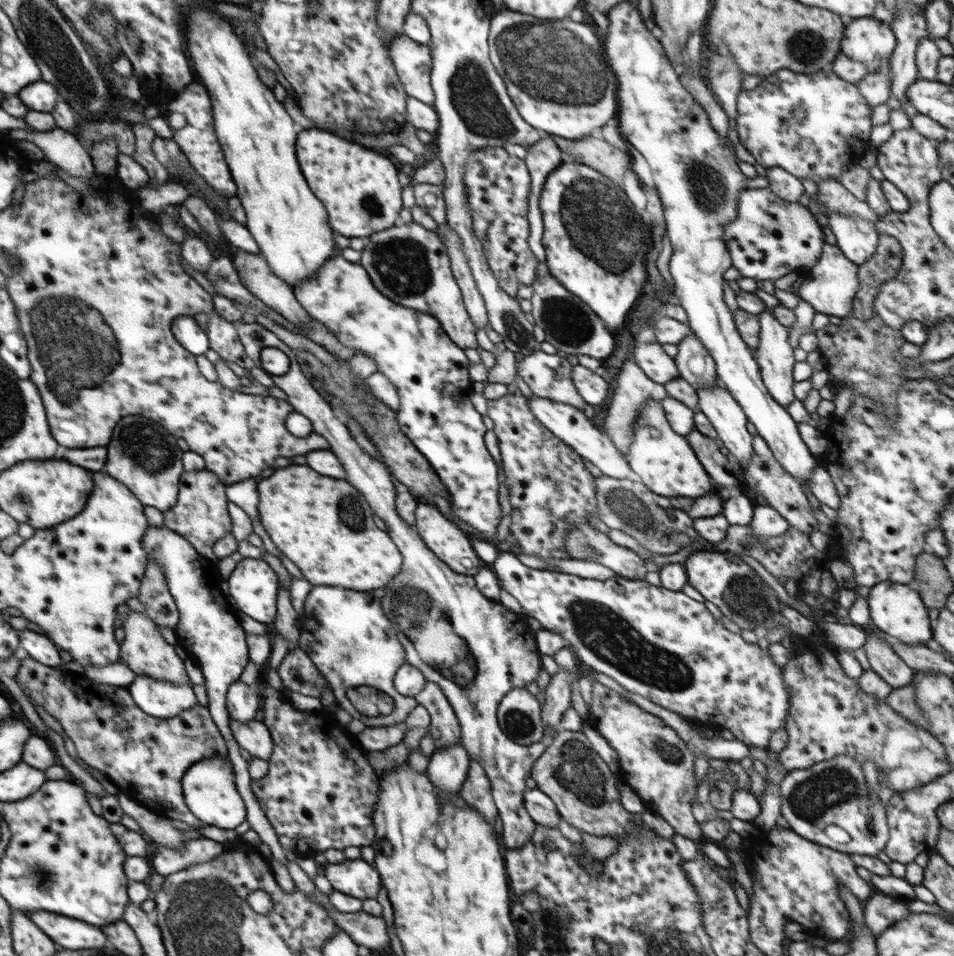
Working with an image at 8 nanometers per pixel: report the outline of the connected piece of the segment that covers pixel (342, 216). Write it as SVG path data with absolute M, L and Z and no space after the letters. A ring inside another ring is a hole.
M316 128L302 130L298 133L296 156L298 156L304 178L308 180L310 190L326 206L328 216L330 216L330 226L338 234L348 238L369 237L371 234L386 230L397 223L400 212L403 210L403 203L402 188L398 181L401 166L395 160L392 164L386 156L382 156L374 150L368 150L360 144L352 144L348 140L342 140L330 132L316 130Z

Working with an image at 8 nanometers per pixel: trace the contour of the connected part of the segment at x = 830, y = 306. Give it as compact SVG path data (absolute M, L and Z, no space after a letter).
M826 242L822 256L809 271L808 280L804 280L804 284L801 284L798 296L811 304L816 313L822 312L822 314L839 316L846 320L848 315L855 311L853 300L860 288L859 265L848 260L836 245Z

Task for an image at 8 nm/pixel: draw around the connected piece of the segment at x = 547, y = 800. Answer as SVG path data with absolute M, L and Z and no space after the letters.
M527 789L523 794L525 809L538 825L559 828L560 814L555 802L540 789Z

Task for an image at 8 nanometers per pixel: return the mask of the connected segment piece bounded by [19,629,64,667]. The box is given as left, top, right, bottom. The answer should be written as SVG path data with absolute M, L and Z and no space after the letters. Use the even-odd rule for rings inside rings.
M24 629L19 633L19 646L24 648L34 660L46 666L57 667L64 664L60 659L60 651L45 634Z

